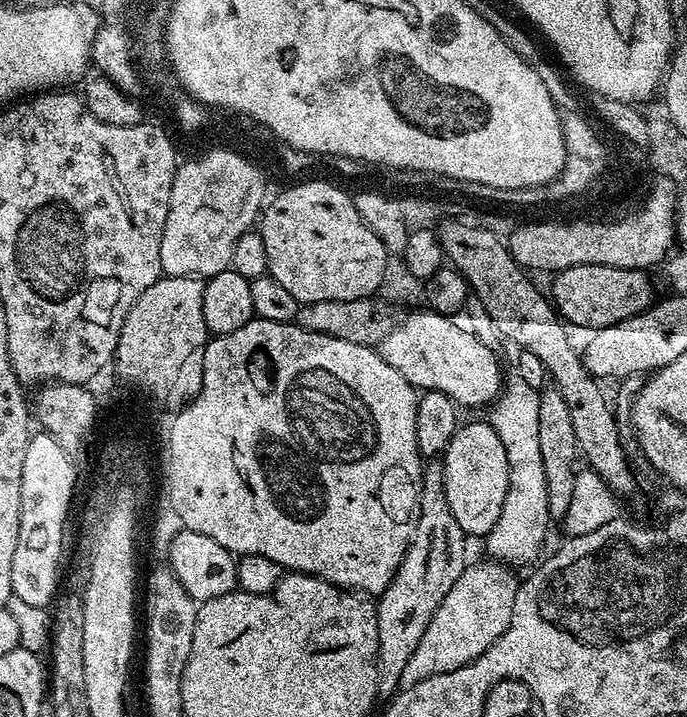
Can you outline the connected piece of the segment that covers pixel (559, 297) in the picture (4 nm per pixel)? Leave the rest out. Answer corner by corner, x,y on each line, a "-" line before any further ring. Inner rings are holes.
570,266
555,273
550,299
569,325
597,330
612,327
646,311
654,303
652,280
647,271
618,266
-
572,323
572,324
571,324

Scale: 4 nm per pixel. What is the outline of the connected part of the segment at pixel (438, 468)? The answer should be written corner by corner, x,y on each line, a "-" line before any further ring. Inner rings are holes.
432,458
423,465
424,477
420,487
420,513
418,526
412,535
410,546
386,590
375,601
378,618
378,693
381,697
391,698
400,688
402,670
406,662
418,650
434,610
442,606
442,598
450,594
454,582
462,578
465,568
470,563
468,557
469,537
458,526
450,502
446,499
446,482
444,481
444,461

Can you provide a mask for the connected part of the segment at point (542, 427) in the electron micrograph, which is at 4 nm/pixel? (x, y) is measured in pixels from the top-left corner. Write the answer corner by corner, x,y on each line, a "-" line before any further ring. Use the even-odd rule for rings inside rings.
545,386
539,389
540,405
538,406
538,446
542,453
542,467
546,469
546,502
548,514
553,521
563,522
566,510
570,510
570,501
574,498
574,482
578,471
580,447
574,438
574,422
570,419
570,406
566,406
566,398
555,386

